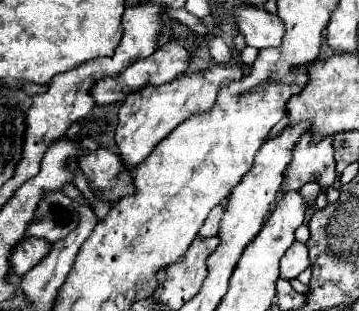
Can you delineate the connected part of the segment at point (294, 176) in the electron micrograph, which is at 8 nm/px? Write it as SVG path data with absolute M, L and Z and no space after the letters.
M302 135L292 149L292 163L284 173L282 191L298 191L308 181L318 181L320 187L330 187L336 181L332 137L310 143L310 135Z

